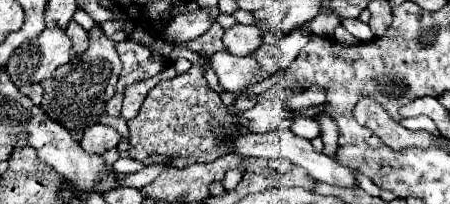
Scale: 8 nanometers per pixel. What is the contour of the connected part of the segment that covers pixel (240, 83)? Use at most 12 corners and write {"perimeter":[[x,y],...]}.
{"perimeter":[[213,55],[209,65],[227,91],[247,91],[259,65],[253,57]]}

